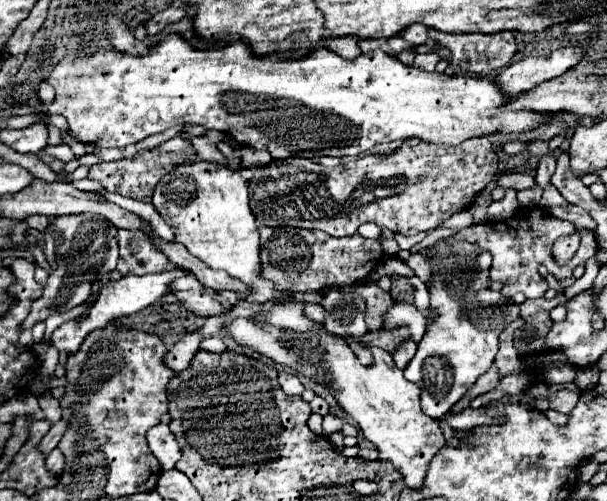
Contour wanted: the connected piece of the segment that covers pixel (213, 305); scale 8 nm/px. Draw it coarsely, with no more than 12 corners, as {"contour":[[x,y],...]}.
{"contour":[[194,276],[170,290],[194,314],[212,316],[230,308],[218,292]]}

